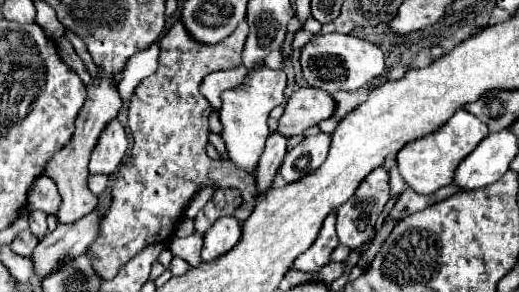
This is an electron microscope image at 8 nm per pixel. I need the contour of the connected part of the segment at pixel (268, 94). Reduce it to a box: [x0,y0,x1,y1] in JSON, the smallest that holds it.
[220,68,286,170]

